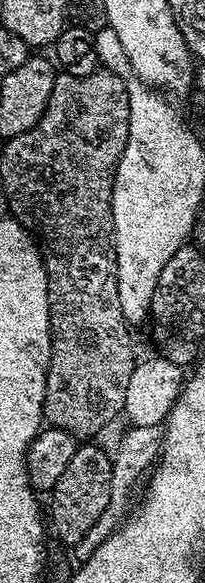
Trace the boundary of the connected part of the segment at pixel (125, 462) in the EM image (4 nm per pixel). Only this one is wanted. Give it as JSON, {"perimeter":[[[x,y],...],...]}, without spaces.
{"perimeter":[[[145,425],[130,426],[128,432],[118,441],[116,449],[112,452],[111,470],[112,478],[110,480],[109,503],[106,504],[105,511],[101,513],[101,518],[93,523],[93,527],[89,529],[89,534],[84,539],[71,547],[71,553],[77,559],[78,564],[87,562],[97,547],[101,545],[109,537],[116,532],[123,523],[129,508],[126,505],[131,495],[131,489],[138,481],[139,477],[144,475],[152,468],[152,465],[158,460],[162,452],[163,430],[164,426]]]}

